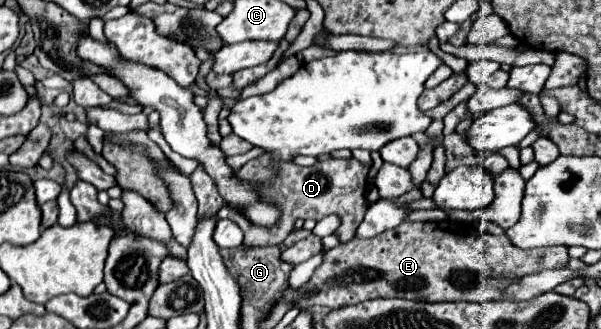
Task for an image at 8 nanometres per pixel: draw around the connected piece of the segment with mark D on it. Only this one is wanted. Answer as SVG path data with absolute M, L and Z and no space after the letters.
M262 153L260 157L248 161L242 169L238 169L236 177L261 187L262 200L280 207L280 219L276 221L276 227L260 227L256 223L250 223L250 219L242 211L232 209L228 203L222 205L216 215L218 219L234 221L244 231L246 247L280 245L290 233L290 227L296 219L320 221L328 215L340 217L340 223L346 225L338 227L334 235L340 243L348 243L354 237L354 231L362 223L366 213L366 195L358 195L358 189L366 191L366 173L368 169L356 159L326 159L318 161L314 167L300 167L296 163L274 163L268 153Z

